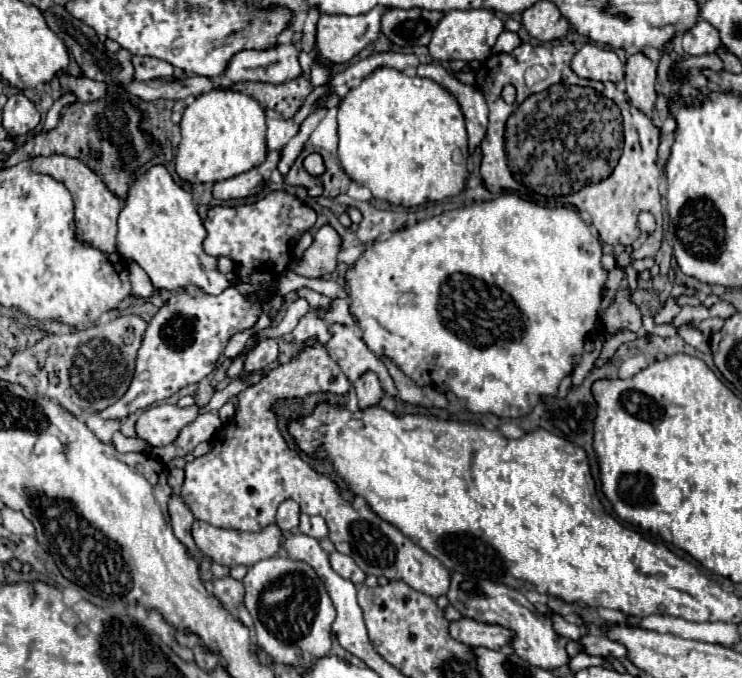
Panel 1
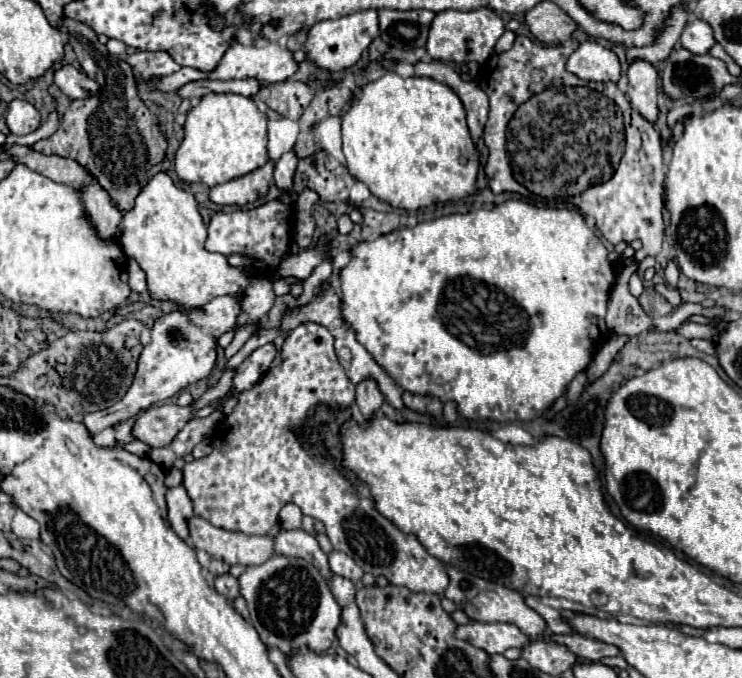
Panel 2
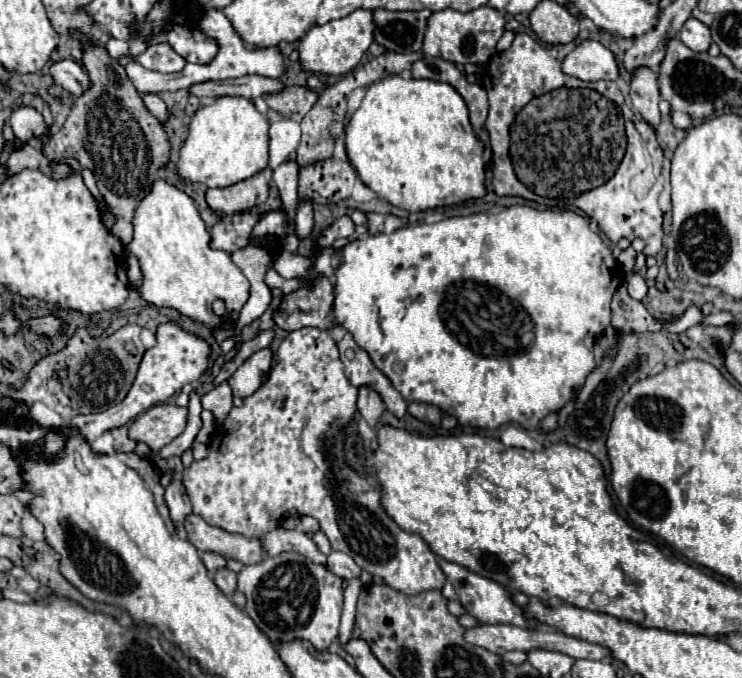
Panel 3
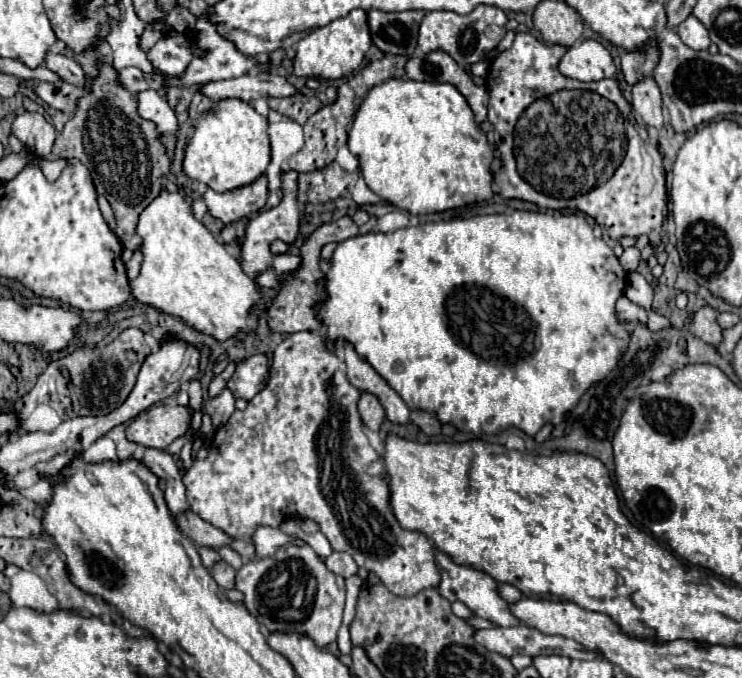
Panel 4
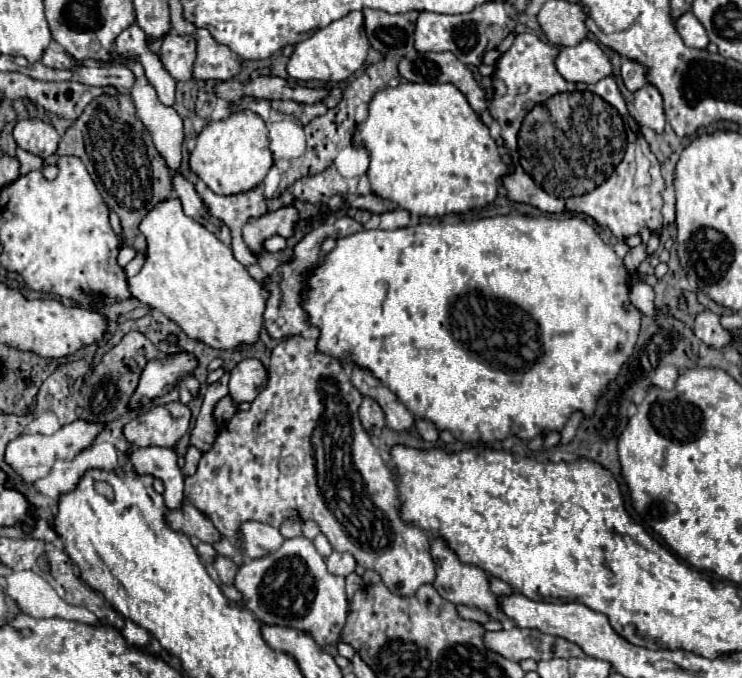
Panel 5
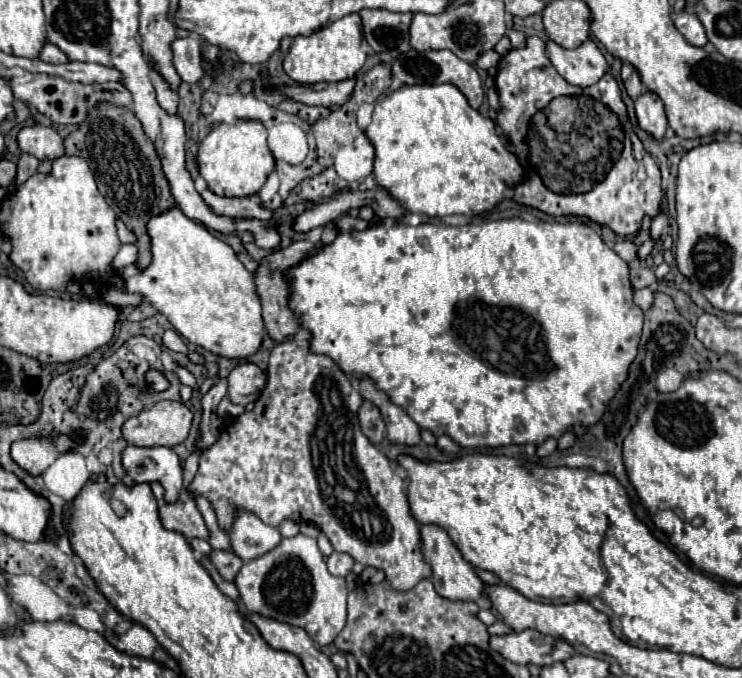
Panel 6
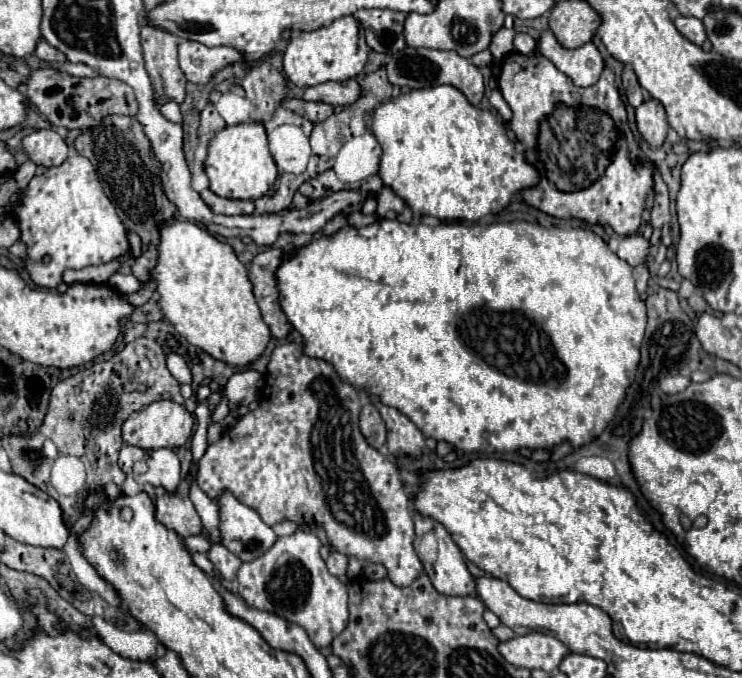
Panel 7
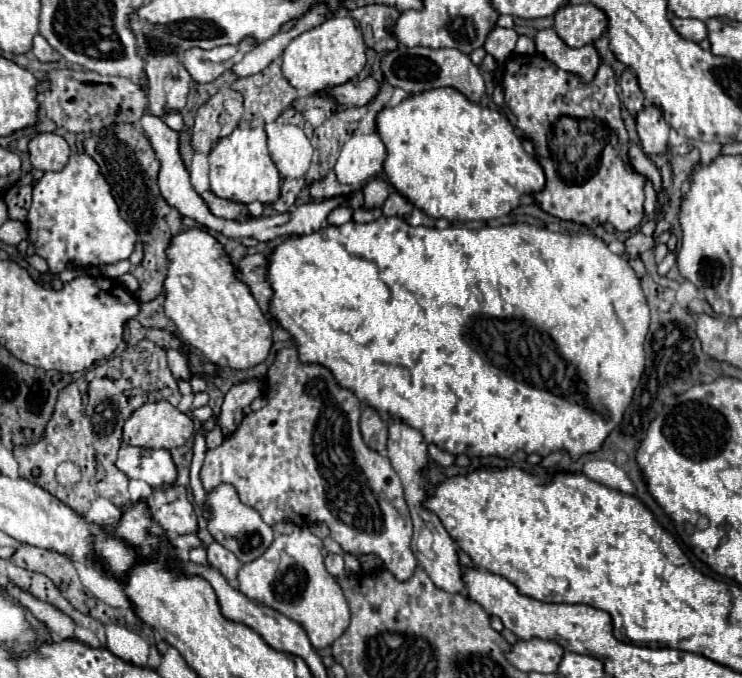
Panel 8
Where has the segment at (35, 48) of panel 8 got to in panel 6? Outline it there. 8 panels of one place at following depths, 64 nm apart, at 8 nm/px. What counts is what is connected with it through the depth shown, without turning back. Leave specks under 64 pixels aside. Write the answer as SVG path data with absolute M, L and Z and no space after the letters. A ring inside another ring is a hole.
M44 44L42 46L42 50L40 50L40 60L44 60L44 62L52 62L52 64L62 64L62 62L68 62L68 58L66 58L66 54L58 48L58 46L54 46L54 44Z

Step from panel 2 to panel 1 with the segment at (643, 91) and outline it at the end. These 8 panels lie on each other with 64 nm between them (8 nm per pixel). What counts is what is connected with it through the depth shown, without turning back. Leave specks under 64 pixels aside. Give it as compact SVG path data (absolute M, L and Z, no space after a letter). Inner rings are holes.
M642 52L628 56L626 62L626 94L630 98L630 104L644 112L646 116L652 116L654 102L656 102L656 64L644 56Z

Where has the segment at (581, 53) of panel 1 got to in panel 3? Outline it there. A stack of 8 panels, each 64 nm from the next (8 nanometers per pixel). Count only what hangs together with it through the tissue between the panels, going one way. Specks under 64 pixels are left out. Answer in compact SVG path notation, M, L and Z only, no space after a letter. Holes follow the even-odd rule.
M594 40L578 42L578 46L564 58L562 70L564 74L584 82L618 78L618 64L614 54Z

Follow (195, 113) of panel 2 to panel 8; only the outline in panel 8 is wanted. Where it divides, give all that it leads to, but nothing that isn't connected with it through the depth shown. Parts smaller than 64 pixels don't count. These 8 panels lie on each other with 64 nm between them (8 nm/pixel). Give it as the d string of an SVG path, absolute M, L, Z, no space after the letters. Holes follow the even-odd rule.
M262 126L234 128L230 136L218 140L218 144L212 148L208 156L208 162L210 162L210 190L216 196L232 202L240 202L240 204L250 204L258 200L264 206L280 198L280 174L268 154L266 132Z

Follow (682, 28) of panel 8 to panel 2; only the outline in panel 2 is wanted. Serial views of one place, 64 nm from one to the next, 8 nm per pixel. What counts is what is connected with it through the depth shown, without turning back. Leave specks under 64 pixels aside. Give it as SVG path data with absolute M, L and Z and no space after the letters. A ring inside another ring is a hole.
M692 18L686 26L684 26L684 32L680 36L680 44L690 50L692 54L706 54L712 44L714 44L714 36L712 36L712 28L698 20L698 18Z

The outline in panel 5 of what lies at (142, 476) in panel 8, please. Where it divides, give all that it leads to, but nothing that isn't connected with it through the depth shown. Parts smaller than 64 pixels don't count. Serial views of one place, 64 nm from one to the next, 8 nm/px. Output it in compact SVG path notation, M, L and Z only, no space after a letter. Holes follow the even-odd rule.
M148 446L148 448L132 448L128 454L128 462L138 476L154 476L164 482L164 502L166 508L180 508L184 502L184 476L178 466L178 456L172 448Z

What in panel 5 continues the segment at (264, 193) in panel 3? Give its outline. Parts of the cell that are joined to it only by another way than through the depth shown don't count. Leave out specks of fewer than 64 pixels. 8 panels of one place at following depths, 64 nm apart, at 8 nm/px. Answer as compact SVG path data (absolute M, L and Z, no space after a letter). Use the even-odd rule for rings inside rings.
M262 184L250 192L232 194L232 196L220 196L220 194L214 194L210 188L206 188L202 194L202 200L208 206L210 214L214 218L222 220L230 228L234 258L250 272L250 276L254 280L264 282L266 274L258 266L258 258L252 256L252 252L248 248L244 248L244 240L242 240L242 226L250 218L260 218L260 216L268 214L266 200L262 194Z

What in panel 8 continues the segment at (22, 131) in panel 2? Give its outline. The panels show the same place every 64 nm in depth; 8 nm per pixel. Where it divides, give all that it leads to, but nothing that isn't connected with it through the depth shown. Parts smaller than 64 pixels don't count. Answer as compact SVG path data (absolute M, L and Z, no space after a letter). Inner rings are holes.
M38 134L30 140L28 148L32 168L42 172L62 170L70 158L68 142L58 134Z

